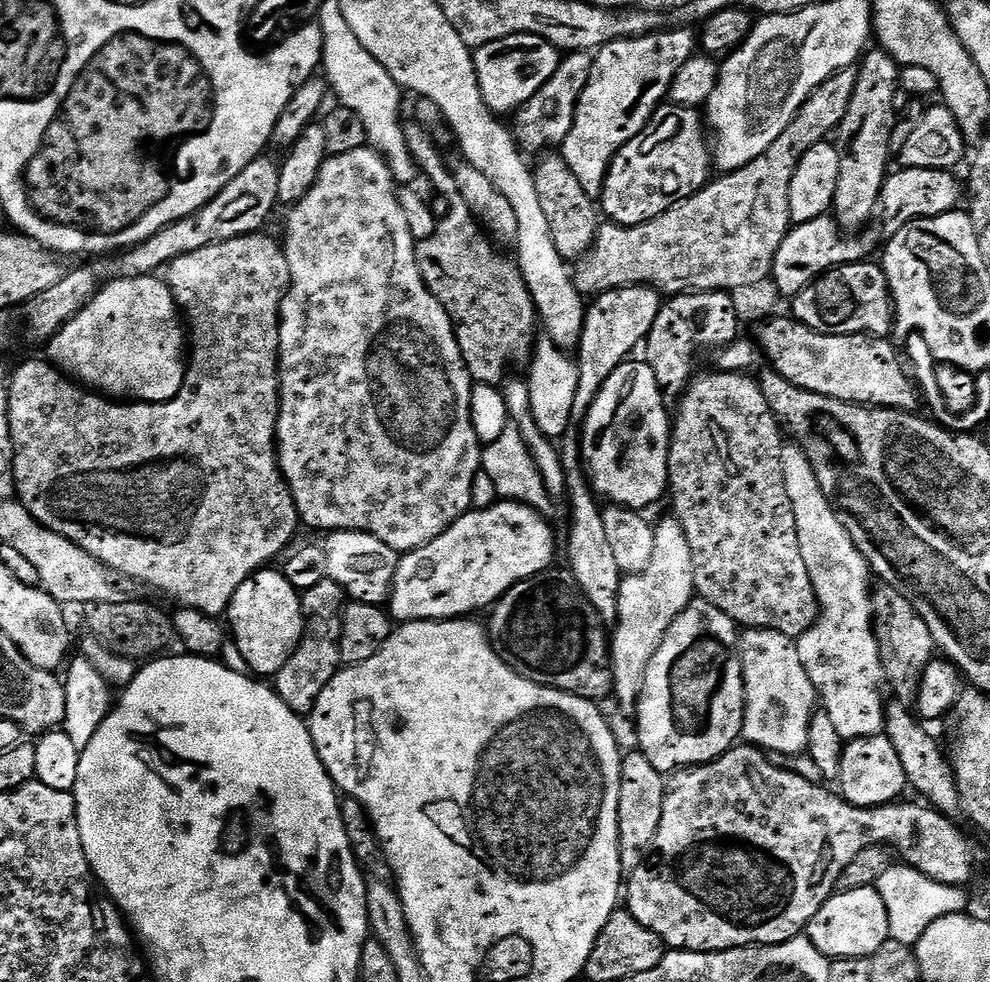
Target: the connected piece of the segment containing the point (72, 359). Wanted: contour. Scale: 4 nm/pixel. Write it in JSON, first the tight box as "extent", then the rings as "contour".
{"extent":[47,275,186,404],"contour":[[[155,275],[110,280],[97,291],[70,322],[47,341],[47,359],[53,368],[79,382],[83,387],[108,398],[123,398],[128,402],[165,404],[182,390],[186,371],[186,328],[178,315],[176,299],[167,283]]]}

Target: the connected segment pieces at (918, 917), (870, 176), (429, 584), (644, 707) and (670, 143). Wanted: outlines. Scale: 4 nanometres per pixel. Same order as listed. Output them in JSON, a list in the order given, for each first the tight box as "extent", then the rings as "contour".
[{"extent":[875,862,969,946],"contour":[[[903,862],[893,863],[892,867],[878,878],[875,888],[882,894],[882,902],[886,902],[886,918],[888,919],[888,935],[891,939],[915,946],[938,922],[938,918],[958,916],[969,911],[968,896],[963,887],[955,888],[942,882],[934,882],[934,878],[926,878],[918,870],[909,868]]]},{"extent":[832,50,901,234],"contour":[[[883,50],[869,51],[859,61],[858,82],[838,129],[840,136],[840,169],[836,197],[832,200],[834,219],[848,234],[861,231],[876,216],[876,207],[884,189],[884,182],[890,175],[888,159],[893,159],[892,135],[897,114],[893,110],[894,92],[900,86],[901,65],[890,53]]]},{"extent":[386,499,556,624],"contour":[[[501,499],[500,504],[492,504],[489,508],[473,507],[462,518],[458,518],[449,526],[442,534],[438,534],[438,538],[434,538],[426,546],[422,546],[413,552],[405,552],[400,557],[398,562],[398,570],[394,574],[394,582],[392,583],[392,594],[386,601],[386,611],[393,621],[400,624],[413,624],[419,620],[459,620],[461,618],[471,617],[472,612],[480,612],[483,610],[491,609],[492,605],[505,596],[511,588],[518,582],[528,580],[532,576],[538,575],[540,572],[547,572],[553,567],[554,561],[552,559],[556,556],[556,540],[552,537],[552,528],[547,524],[545,517],[541,513],[536,512],[530,506],[519,504],[516,500]]]},{"extent":[634,598,744,774],"contour":[[[696,598],[693,599],[686,610],[682,610],[682,614],[678,614],[678,618],[674,618],[670,630],[666,630],[666,638],[662,638],[662,646],[658,646],[654,658],[650,658],[650,666],[646,666],[646,678],[640,691],[640,699],[636,701],[634,719],[636,719],[637,724],[636,736],[640,739],[640,744],[638,744],[639,751],[644,752],[646,758],[650,758],[650,766],[654,766],[654,770],[665,774],[671,774],[681,768],[694,768],[697,764],[708,764],[711,760],[718,759],[723,752],[730,751],[737,741],[741,739],[744,731],[744,658],[742,655],[742,632],[731,618],[726,614],[722,614],[722,610],[718,610],[718,606]]]},{"extent":[598,102,714,228],"contour":[[[668,102],[657,108],[646,127],[634,138],[630,138],[622,150],[618,150],[606,174],[598,208],[611,223],[633,228],[642,222],[650,222],[650,218],[658,218],[658,214],[670,210],[670,206],[691,198],[709,183],[713,172],[714,148],[706,131],[705,117],[695,108],[683,108]]]}]

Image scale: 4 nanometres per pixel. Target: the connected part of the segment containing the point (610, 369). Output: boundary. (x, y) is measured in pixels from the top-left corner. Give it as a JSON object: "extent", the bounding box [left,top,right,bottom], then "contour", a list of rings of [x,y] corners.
{"extent":[573,284,661,421],"contour":[[[639,284],[602,292],[587,305],[580,346],[574,352],[578,366],[578,394],[574,394],[573,421],[585,420],[594,406],[594,398],[598,398],[602,386],[606,386],[606,378],[610,378],[610,374],[614,374],[614,370],[618,370],[618,366],[635,353],[632,351],[635,348],[637,351],[647,340],[650,326],[654,326],[654,318],[658,318],[661,303],[661,293]]]}

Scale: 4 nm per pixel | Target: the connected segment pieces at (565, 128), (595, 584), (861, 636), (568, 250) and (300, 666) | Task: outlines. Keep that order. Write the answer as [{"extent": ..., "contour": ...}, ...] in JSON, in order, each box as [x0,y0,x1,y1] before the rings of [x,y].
[{"extent":[510,52,592,153],"contour":[[[570,52],[561,59],[558,70],[534,98],[527,100],[523,106],[516,109],[514,119],[516,125],[511,125],[510,131],[525,153],[543,153],[555,146],[563,145],[566,134],[570,134],[570,126],[574,126],[574,114],[578,102],[582,98],[582,90],[586,90],[586,82],[590,82],[592,69],[592,52]]]},{"extent":[559,434,622,626],"contour":[[[575,434],[563,437],[559,453],[566,474],[566,501],[568,500],[568,561],[566,561],[566,567],[574,574],[590,606],[594,606],[594,610],[600,615],[600,621],[606,626],[612,626],[615,625],[618,614],[618,590],[622,573],[618,561],[614,559],[614,553],[602,523],[601,501],[588,482],[581,437]]]},{"extent":[782,442,886,742],"contour":[[[795,442],[784,445],[782,474],[786,478],[786,494],[790,494],[794,522],[798,526],[798,546],[814,586],[818,609],[810,630],[796,640],[798,658],[802,658],[802,666],[806,666],[806,674],[816,688],[823,711],[830,714],[845,742],[881,735],[886,681],[876,629],[872,626],[874,584],[868,581],[868,563],[858,546],[854,546],[842,522],[838,522],[832,503],[826,494],[822,494],[822,486],[818,486],[814,466],[810,466],[806,454]]]},{"extent":[534,154,602,262],"contour":[[[548,154],[544,158],[545,160],[540,165],[537,163],[534,168],[538,199],[542,211],[546,214],[546,222],[550,222],[550,234],[554,234],[554,246],[558,246],[558,254],[562,254],[566,261],[576,262],[592,249],[602,220],[598,215],[597,205],[586,194],[586,190],[582,190],[578,178],[574,178],[574,170],[566,166],[563,155]]]},{"extent":[274,579,346,718],"contour":[[[329,579],[318,582],[318,586],[310,586],[310,590],[301,595],[304,633],[290,662],[286,662],[286,666],[282,666],[282,670],[278,670],[274,677],[274,691],[278,698],[282,698],[282,702],[286,702],[286,706],[290,706],[290,710],[294,710],[301,718],[311,713],[312,707],[318,702],[318,694],[330,686],[342,667],[340,635],[345,603],[346,597],[338,582]]]}]

